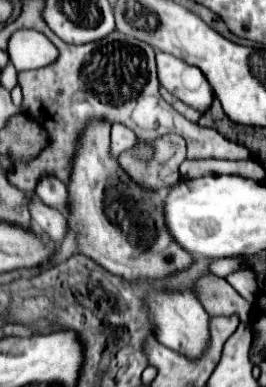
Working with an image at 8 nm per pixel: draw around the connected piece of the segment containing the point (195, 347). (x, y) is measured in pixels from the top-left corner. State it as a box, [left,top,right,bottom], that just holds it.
[148,293,210,359]

